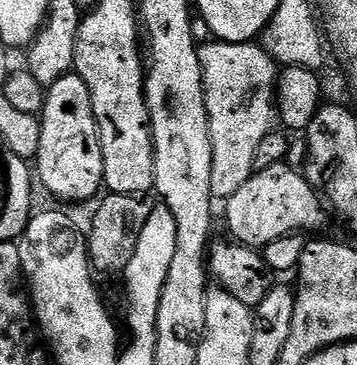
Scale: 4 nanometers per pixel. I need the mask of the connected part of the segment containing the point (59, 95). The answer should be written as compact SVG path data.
M71 72L69 75L61 75L61 79L57 79L57 83L46 86L47 98L45 99L45 107L41 114L39 126L41 127L41 147L37 151L37 155L33 159L33 169L37 174L37 181L44 185L49 192L55 197L60 197L63 201L87 201L90 197L98 198L100 196L99 189L104 188L103 172L105 171L105 163L101 155L101 139L97 131L97 119L93 115L93 99L89 99L89 87L85 87L85 79L81 79L76 72Z

